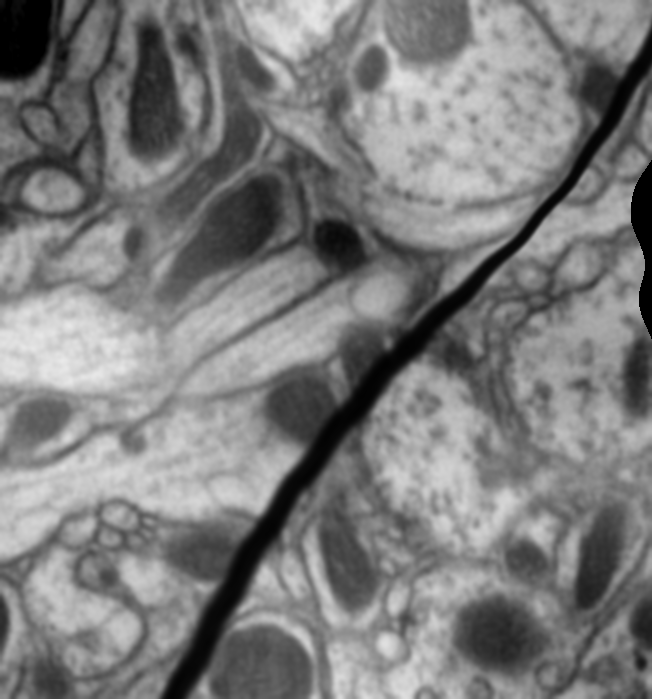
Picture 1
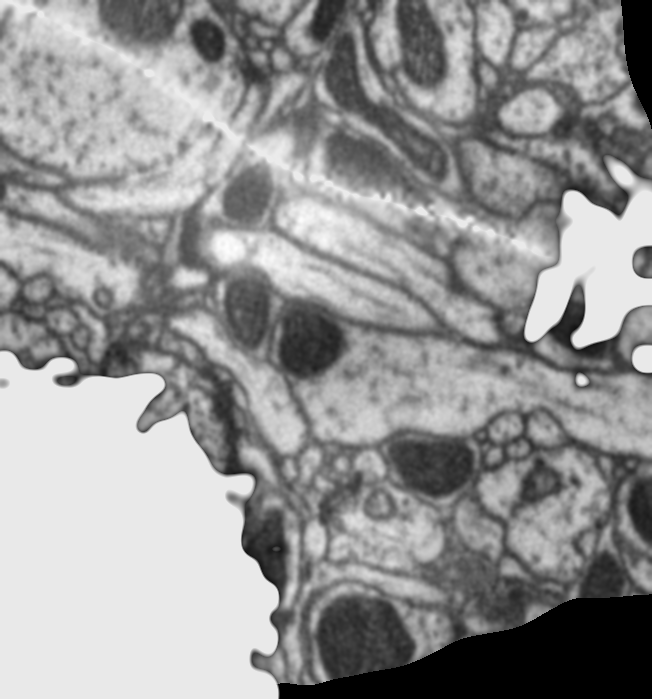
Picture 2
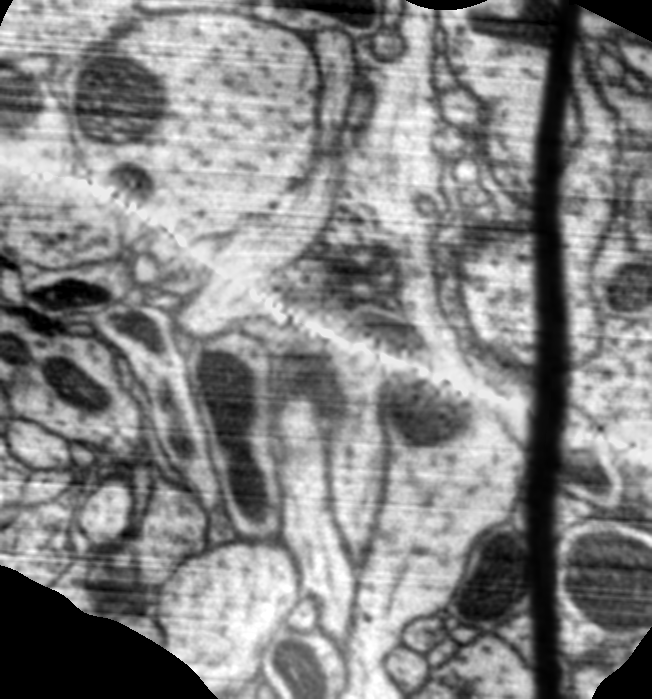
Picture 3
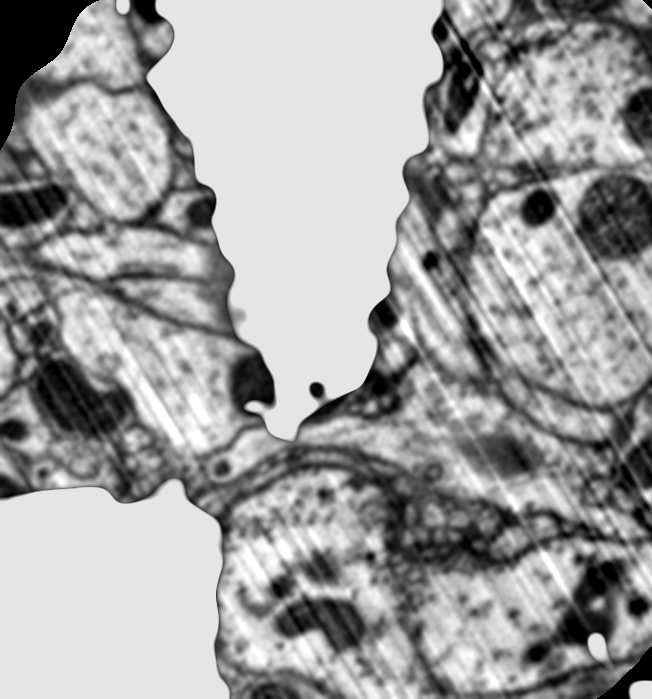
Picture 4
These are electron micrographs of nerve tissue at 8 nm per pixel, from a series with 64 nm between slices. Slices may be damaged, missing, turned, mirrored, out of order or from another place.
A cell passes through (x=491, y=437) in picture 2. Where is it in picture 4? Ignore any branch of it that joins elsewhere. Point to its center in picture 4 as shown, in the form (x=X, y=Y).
(x=42, y=325)

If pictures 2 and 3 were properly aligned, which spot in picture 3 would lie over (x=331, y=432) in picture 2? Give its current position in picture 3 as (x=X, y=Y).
(x=514, y=474)

